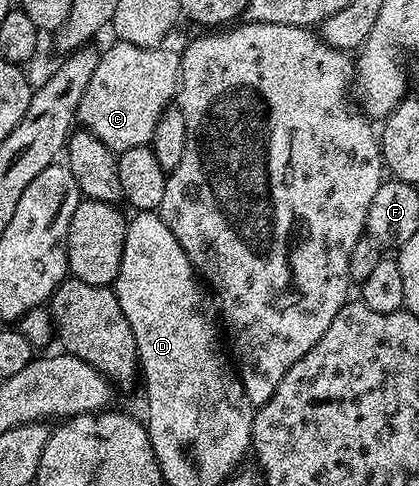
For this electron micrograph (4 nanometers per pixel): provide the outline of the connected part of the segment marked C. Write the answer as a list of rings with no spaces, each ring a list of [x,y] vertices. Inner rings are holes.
[[[118,40],[98,57],[96,74],[92,74],[92,82],[88,82],[84,98],[80,98],[77,123],[85,131],[96,134],[113,152],[147,146],[156,122],[160,122],[163,112],[177,97],[181,75],[179,53],[170,46],[141,48]]]

